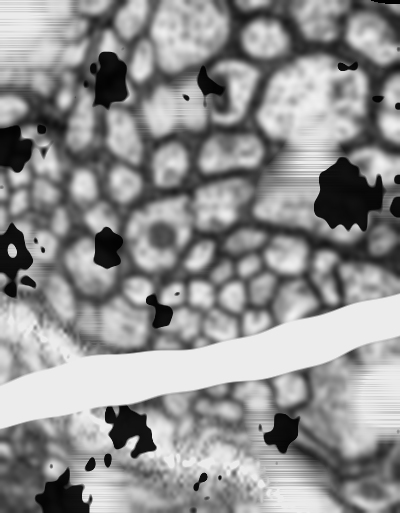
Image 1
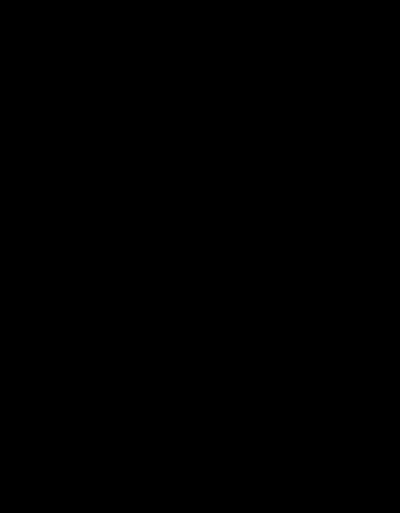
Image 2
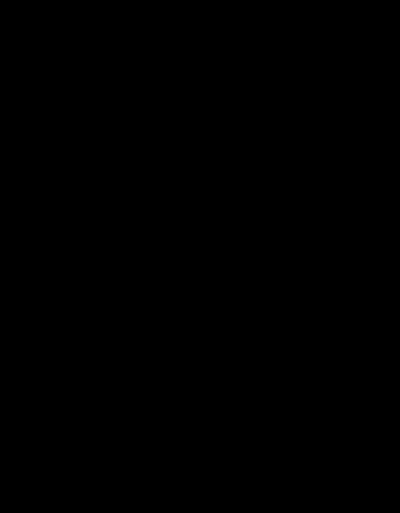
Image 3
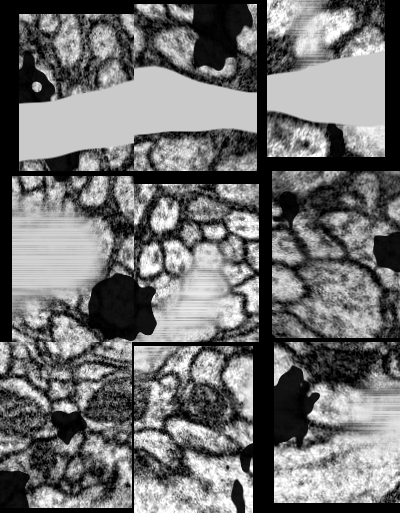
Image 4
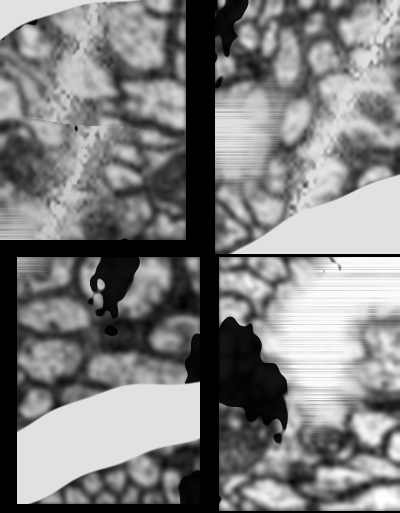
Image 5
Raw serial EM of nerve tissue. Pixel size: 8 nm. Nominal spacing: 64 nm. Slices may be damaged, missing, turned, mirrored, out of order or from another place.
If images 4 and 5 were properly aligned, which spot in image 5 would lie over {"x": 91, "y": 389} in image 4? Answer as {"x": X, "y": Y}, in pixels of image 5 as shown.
{"x": 160, "y": 163}

